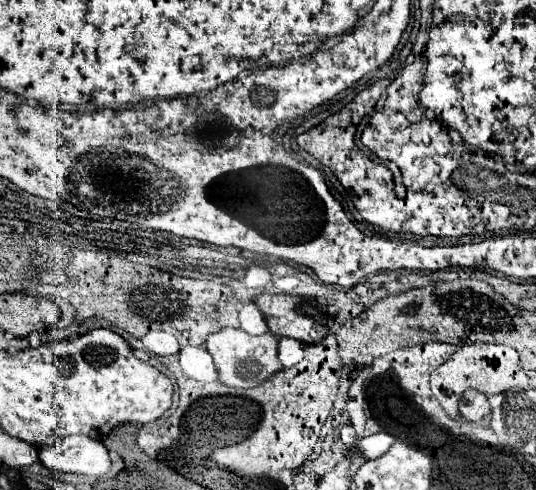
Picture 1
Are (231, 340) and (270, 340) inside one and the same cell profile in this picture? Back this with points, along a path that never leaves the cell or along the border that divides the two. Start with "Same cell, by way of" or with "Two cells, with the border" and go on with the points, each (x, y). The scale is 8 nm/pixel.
Same cell, by way of (250, 346)

